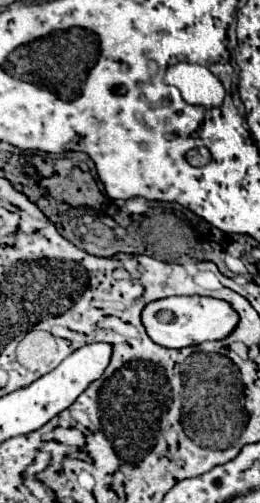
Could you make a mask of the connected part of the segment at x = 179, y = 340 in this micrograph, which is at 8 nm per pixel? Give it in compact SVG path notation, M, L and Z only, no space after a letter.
M165 297L147 303L145 309L141 311L141 323L151 341L161 347L173 347L173 349L191 347L213 339L219 341L233 331L237 321L239 317L229 307L229 303L213 297Z

